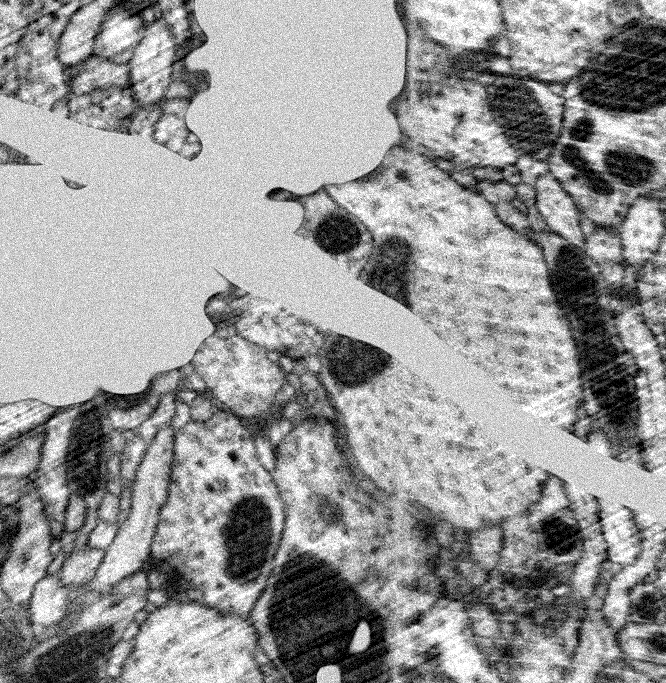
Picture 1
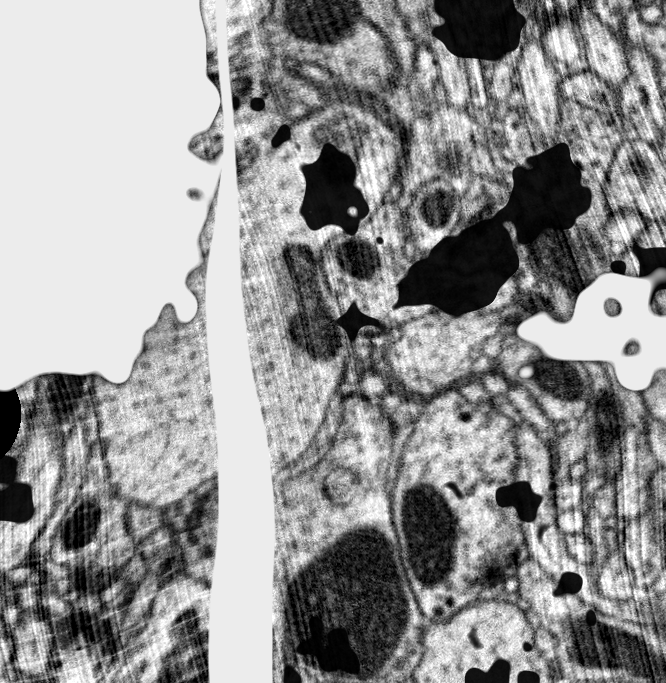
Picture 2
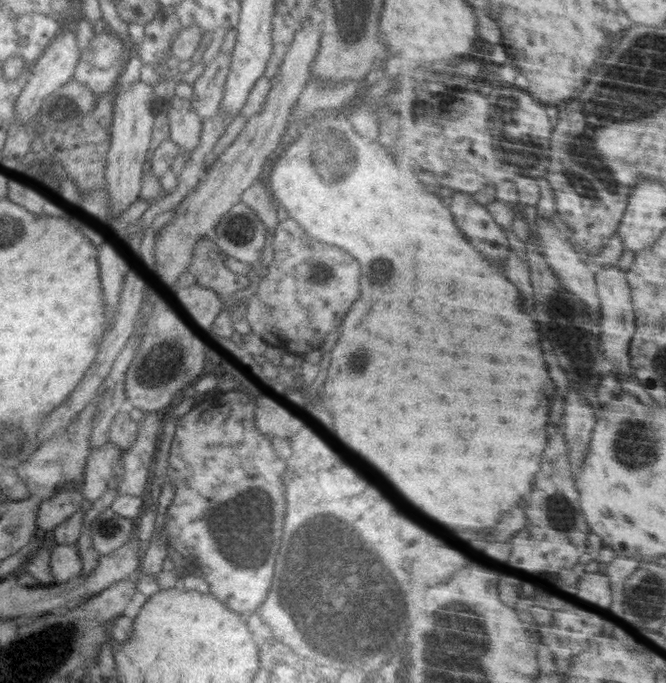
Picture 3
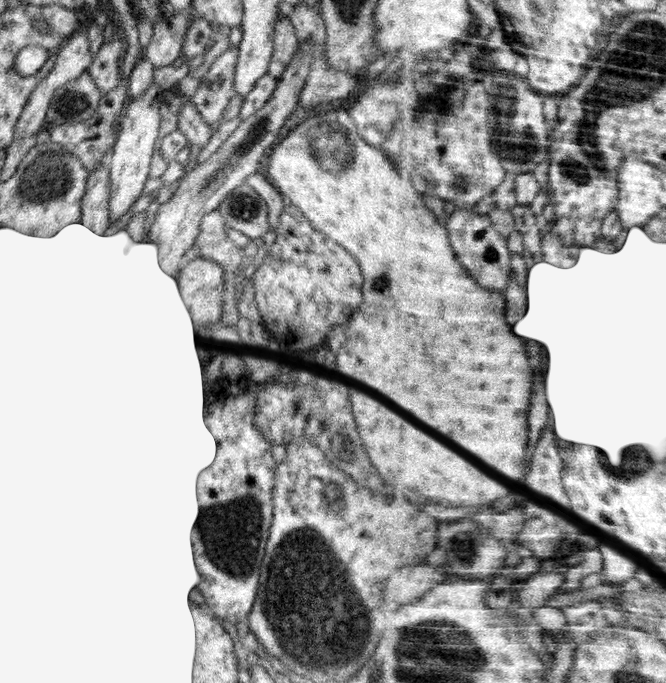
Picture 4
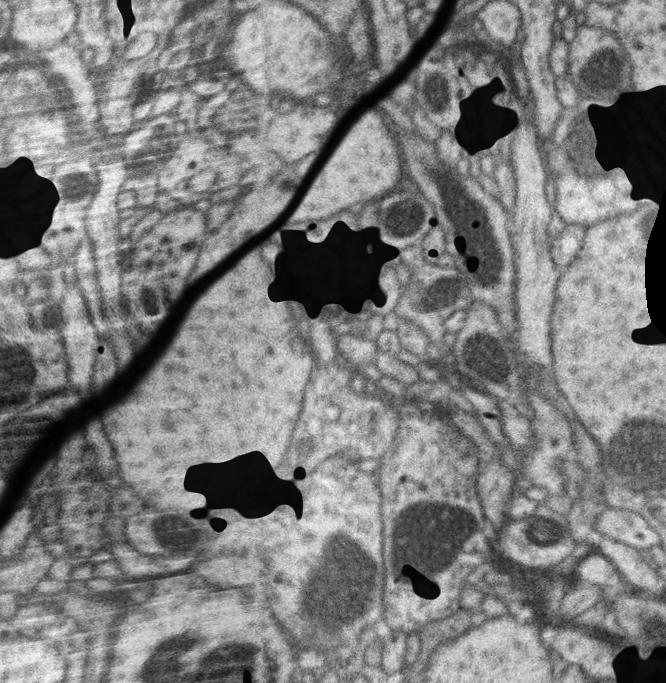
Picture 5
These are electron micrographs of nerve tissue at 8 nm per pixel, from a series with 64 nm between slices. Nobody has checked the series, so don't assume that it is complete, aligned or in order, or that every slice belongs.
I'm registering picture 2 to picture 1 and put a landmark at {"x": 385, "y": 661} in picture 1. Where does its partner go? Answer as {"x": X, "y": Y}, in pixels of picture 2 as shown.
{"x": 287, "y": 622}

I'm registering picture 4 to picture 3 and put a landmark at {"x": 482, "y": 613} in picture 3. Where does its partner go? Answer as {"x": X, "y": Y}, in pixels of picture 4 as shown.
{"x": 463, "y": 624}

